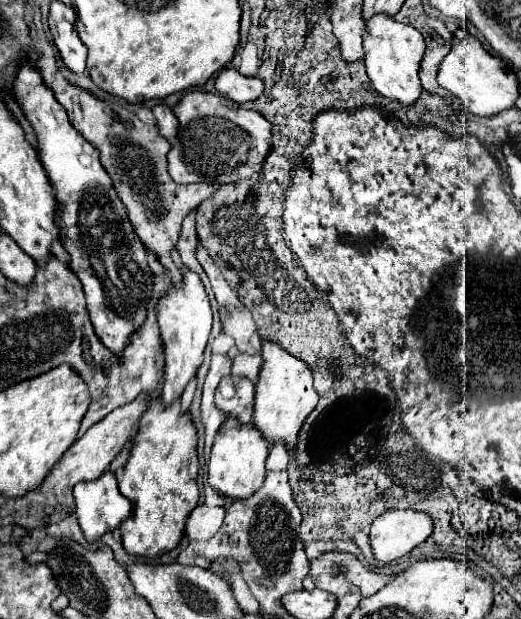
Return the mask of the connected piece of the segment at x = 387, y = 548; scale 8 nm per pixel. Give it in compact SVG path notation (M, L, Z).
M411 509L387 511L369 527L373 557L379 563L391 563L423 543L431 533L433 523L429 515Z

